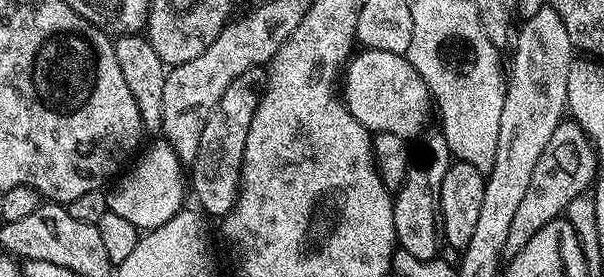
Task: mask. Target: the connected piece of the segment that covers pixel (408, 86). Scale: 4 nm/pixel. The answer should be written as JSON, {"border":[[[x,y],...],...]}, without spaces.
{"border":[[[371,48],[361,51],[349,66],[347,63],[342,78],[342,94],[351,113],[374,132],[396,133],[403,139],[407,139],[408,134],[418,133],[432,114],[434,94],[428,79],[421,74],[411,57]]]}

